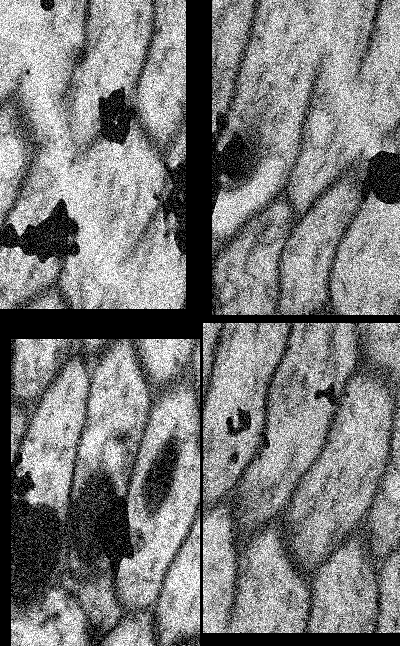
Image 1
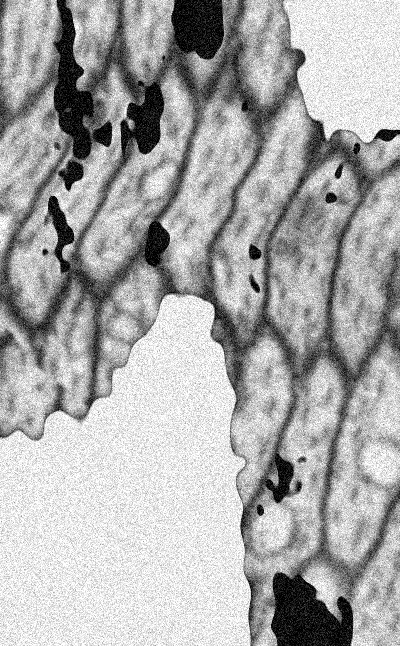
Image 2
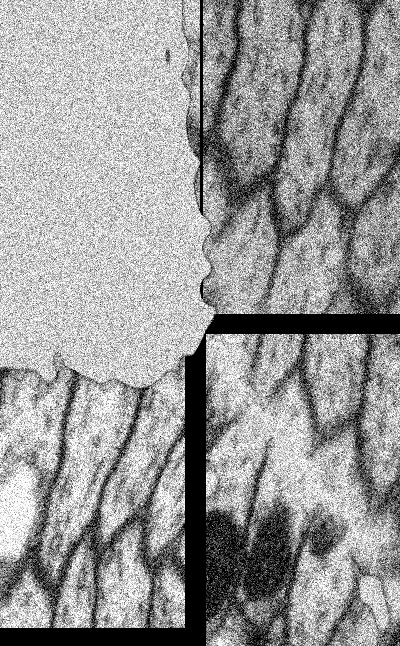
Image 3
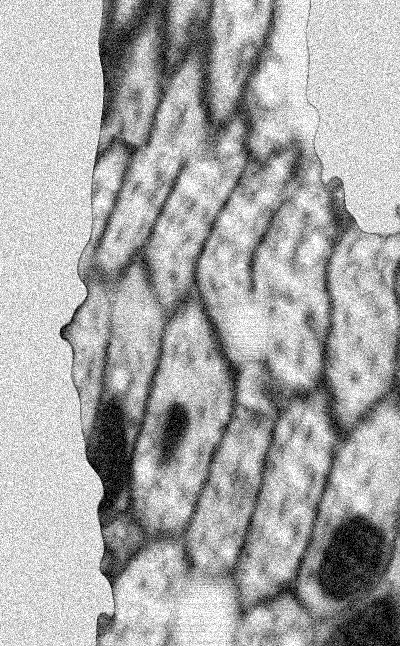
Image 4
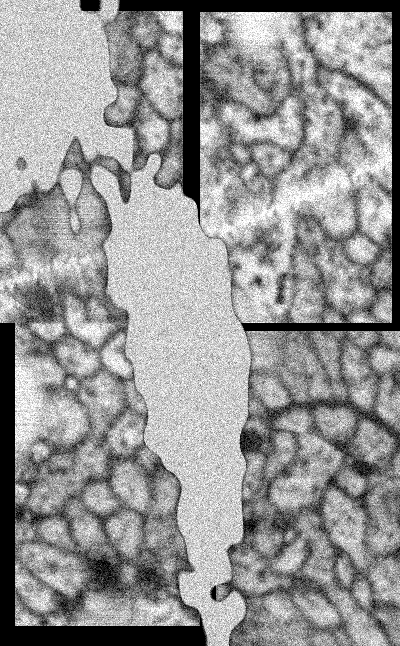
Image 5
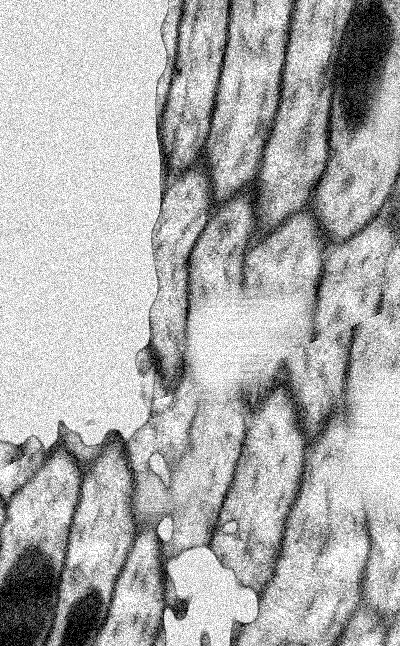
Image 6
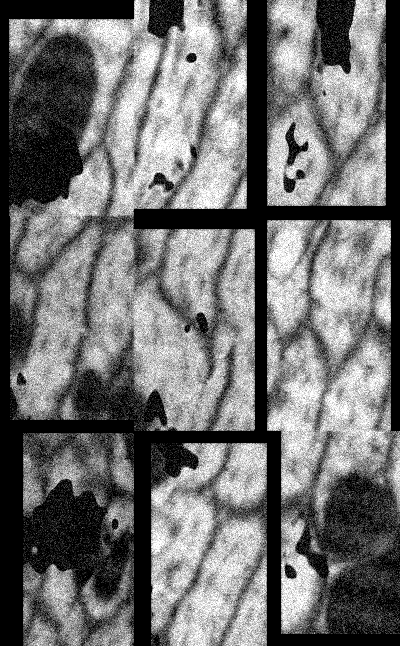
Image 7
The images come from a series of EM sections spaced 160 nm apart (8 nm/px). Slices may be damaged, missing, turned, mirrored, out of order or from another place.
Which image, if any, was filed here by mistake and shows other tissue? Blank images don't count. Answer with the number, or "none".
5

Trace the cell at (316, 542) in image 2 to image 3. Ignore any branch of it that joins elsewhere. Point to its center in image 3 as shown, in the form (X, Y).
(306, 158)

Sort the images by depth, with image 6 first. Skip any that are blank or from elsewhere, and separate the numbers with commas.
6, 2, 3, 1, 4, 7

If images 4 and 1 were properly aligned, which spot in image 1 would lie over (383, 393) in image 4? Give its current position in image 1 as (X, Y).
(141, 44)

